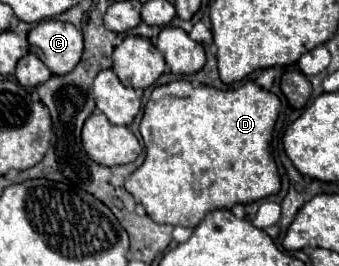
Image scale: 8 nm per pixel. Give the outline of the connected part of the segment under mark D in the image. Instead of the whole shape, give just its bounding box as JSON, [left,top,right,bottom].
[125,80,281,228]

